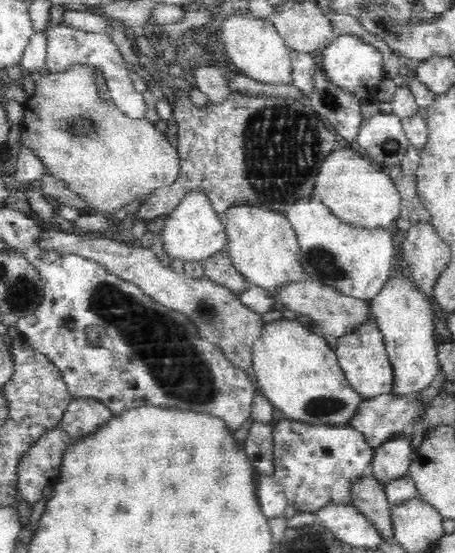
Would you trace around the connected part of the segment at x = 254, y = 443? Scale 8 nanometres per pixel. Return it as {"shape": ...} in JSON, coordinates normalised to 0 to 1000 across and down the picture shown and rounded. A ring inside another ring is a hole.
{"shape":[[[560,763],[534,797],[534,807],[552,837],[556,837],[569,857],[582,861],[602,859],[600,778],[600,769]]]}

